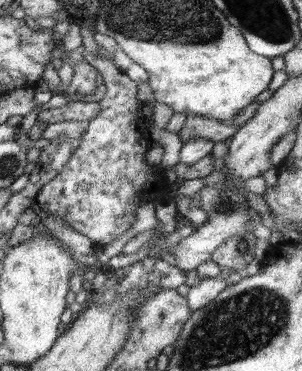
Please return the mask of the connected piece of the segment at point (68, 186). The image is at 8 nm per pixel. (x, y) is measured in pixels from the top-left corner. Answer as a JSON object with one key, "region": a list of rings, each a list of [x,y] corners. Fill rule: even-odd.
{"region":[[[81,46],[81,49],[84,51],[84,58],[85,61],[93,65],[98,71],[101,72],[105,87],[107,88],[107,91],[105,93],[105,97],[99,101],[101,104],[102,110],[95,119],[91,119],[88,122],[88,127],[83,133],[83,136],[81,136],[81,142],[79,143],[78,149],[73,150],[73,153],[70,155],[69,161],[65,164],[65,167],[53,178],[47,185],[44,185],[41,188],[41,191],[37,194],[35,204],[38,205],[45,213],[48,213],[48,215],[55,215],[58,217],[58,219],[64,219],[70,227],[75,229],[75,231],[79,231],[79,233],[82,233],[83,235],[86,235],[91,239],[92,243],[95,244],[95,246],[98,249],[102,249],[104,246],[109,245],[109,243],[113,243],[117,237],[121,237],[125,231],[129,231],[131,229],[131,225],[133,225],[133,222],[135,221],[135,216],[137,215],[137,209],[132,210],[128,206],[128,201],[133,197],[134,195],[141,195],[141,191],[145,191],[145,189],[149,189],[147,185],[149,183],[153,183],[153,181],[163,181],[164,174],[160,172],[159,167],[153,167],[147,164],[147,160],[145,158],[145,153],[149,151],[149,149],[152,147],[153,142],[150,139],[150,137],[147,135],[146,129],[143,127],[143,121],[139,119],[139,116],[137,116],[136,109],[137,107],[141,107],[144,104],[139,102],[137,100],[137,82],[133,81],[127,74],[123,73],[122,70],[120,70],[111,60],[106,59],[102,55],[93,55],[90,53],[90,51],[86,51],[84,47]]]}

